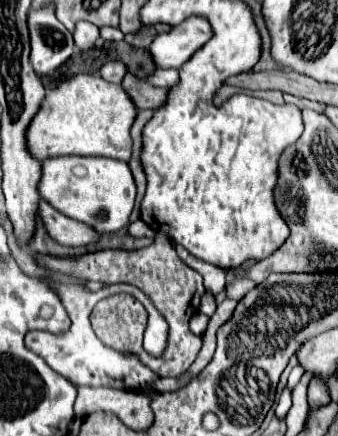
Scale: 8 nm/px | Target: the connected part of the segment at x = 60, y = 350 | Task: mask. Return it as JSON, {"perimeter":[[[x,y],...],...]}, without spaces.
{"perimeter":[[[60,284],[58,286],[58,296],[62,300],[62,304],[66,306],[68,310],[68,316],[72,320],[70,328],[62,334],[48,334],[48,332],[28,332],[26,334],[26,346],[40,354],[42,358],[46,358],[46,362],[56,370],[60,372],[62,376],[66,376],[72,384],[90,384],[90,386],[110,386],[110,388],[118,388],[118,390],[134,390],[134,392],[144,392],[144,390],[152,390],[150,388],[150,382],[156,378],[144,364],[133,354],[123,354],[110,348],[110,346],[104,346],[98,336],[94,334],[92,326],[90,326],[90,312],[92,308],[96,306],[96,302],[100,302],[102,298],[108,298],[116,292],[128,292],[132,294],[138,302],[142,302],[148,313],[148,321],[146,324],[146,330],[144,330],[144,350],[146,352],[152,352],[152,354],[160,354],[160,350],[164,350],[164,340],[168,336],[166,332],[166,322],[164,318],[156,312],[156,308],[150,302],[150,298],[130,286],[130,284],[114,284],[114,286],[108,286],[108,288],[102,288],[100,292],[90,292],[90,290],[84,290],[84,286],[80,284]]]}

